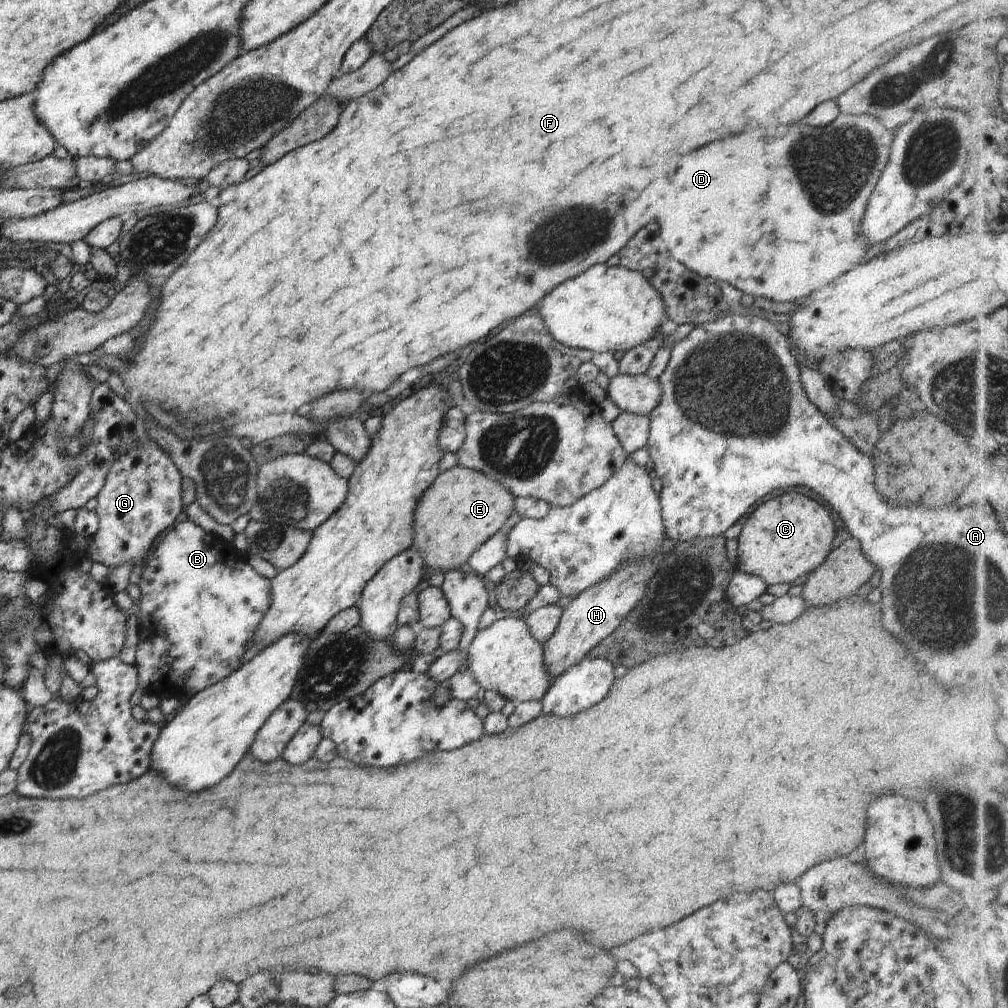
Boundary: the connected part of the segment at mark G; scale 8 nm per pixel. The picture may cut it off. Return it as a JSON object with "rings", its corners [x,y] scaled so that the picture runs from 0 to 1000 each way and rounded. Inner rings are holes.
{"rings":[[[141,436],[125,442],[125,449],[120,450],[108,464],[101,484],[96,490],[94,508],[98,514],[98,523],[89,533],[85,553],[92,559],[117,562],[122,558],[129,558],[132,563],[136,556],[144,555],[155,532],[159,532],[165,524],[169,524],[175,518],[175,514],[181,510],[183,500],[180,475],[177,463],[171,458],[168,450],[163,448],[154,438]]]}

